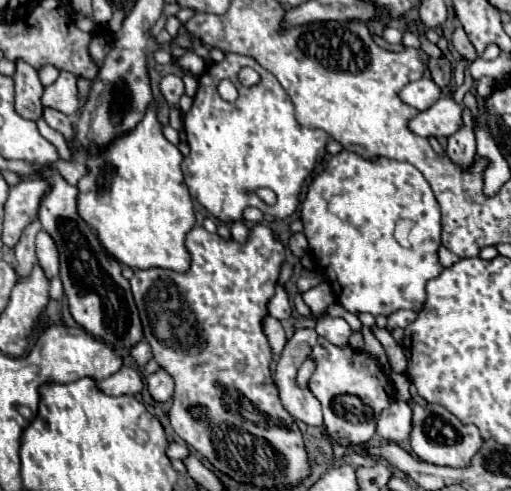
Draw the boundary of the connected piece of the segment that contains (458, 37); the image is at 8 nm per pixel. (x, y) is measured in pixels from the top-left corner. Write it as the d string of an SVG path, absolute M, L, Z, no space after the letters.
M457 26L455 32L453 32L453 46L455 46L455 50L457 50L463 58L467 58L469 62L473 62L473 60L477 58L477 52L475 52L473 44L469 42L469 38L467 38L467 34L465 34L465 30L463 30L461 26Z

